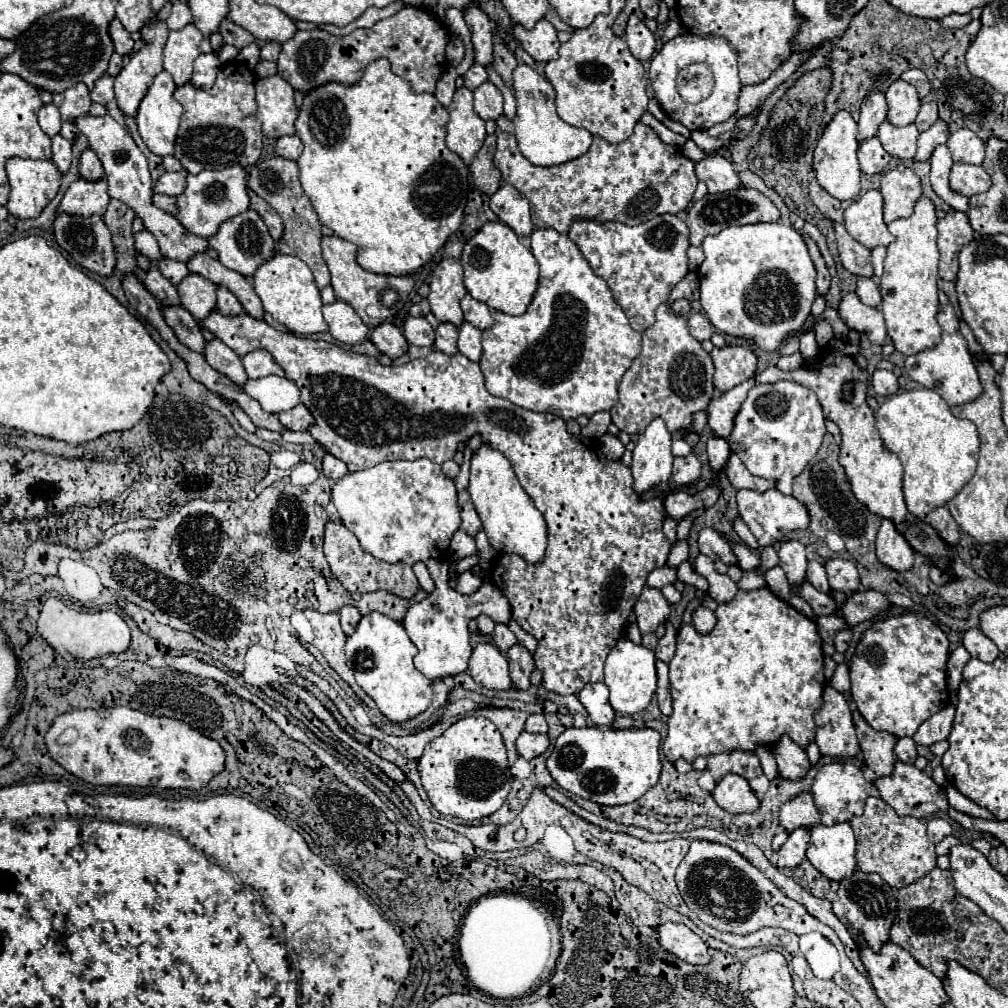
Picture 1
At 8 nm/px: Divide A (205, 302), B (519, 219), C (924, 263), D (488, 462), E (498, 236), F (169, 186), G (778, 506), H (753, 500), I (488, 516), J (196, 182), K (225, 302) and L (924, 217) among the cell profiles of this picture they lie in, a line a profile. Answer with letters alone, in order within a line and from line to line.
A
B
C L
D I
E
F
G H
J
K

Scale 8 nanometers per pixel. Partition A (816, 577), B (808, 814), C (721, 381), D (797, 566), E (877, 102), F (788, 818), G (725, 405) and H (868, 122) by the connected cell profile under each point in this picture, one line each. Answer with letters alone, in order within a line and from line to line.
A
B F
C
D
E H
G

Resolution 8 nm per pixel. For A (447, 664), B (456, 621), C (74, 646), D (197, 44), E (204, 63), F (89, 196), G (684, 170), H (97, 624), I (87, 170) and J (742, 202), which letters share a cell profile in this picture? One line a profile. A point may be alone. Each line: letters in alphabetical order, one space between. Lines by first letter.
A B
C H
D
E
F
G
I
J

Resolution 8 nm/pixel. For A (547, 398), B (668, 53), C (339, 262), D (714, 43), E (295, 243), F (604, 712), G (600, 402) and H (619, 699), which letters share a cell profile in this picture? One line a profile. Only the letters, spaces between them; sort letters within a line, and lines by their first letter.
A G
B D
C
E
F
H

